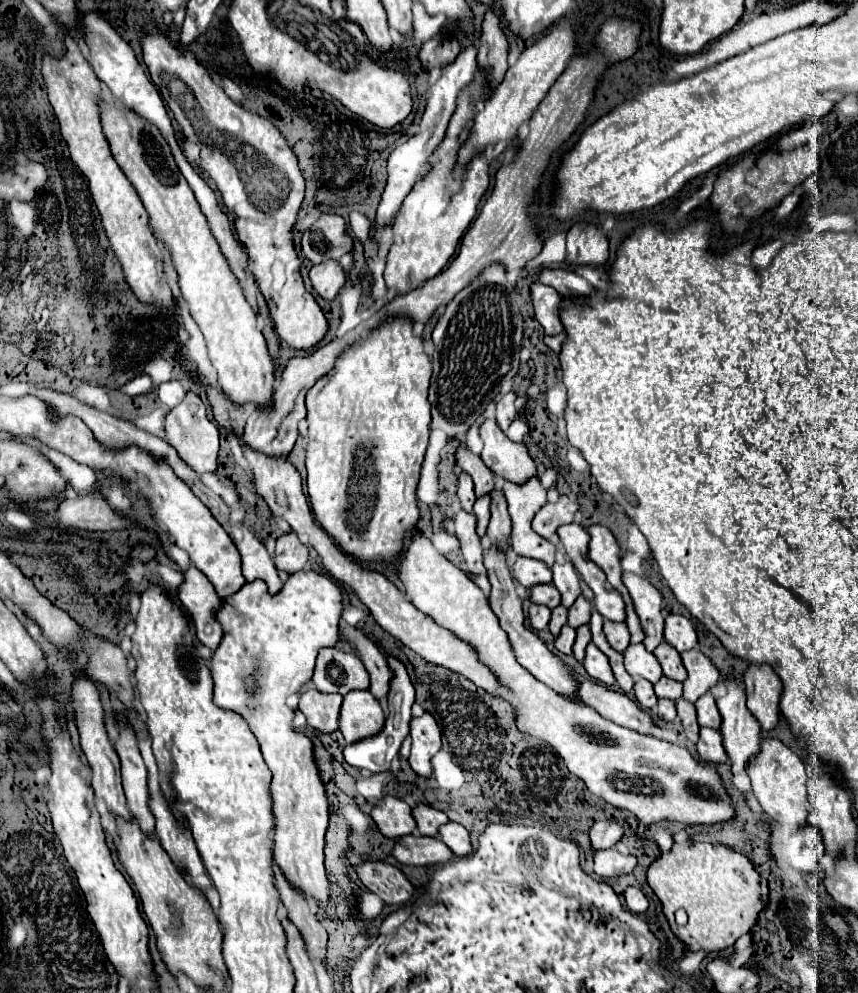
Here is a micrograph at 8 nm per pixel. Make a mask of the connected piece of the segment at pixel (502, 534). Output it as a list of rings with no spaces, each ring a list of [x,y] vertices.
[[[494,487],[492,495],[492,517],[488,523],[488,537],[492,539],[492,545],[498,545],[502,551],[510,551],[510,515],[506,511],[506,499],[500,487]]]

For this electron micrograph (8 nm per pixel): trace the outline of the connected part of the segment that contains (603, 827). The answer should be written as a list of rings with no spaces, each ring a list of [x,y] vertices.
[[[604,819],[604,821],[596,821],[590,829],[590,841],[592,847],[598,849],[608,849],[614,847],[616,841],[620,841],[624,837],[624,827],[614,821],[614,819]]]

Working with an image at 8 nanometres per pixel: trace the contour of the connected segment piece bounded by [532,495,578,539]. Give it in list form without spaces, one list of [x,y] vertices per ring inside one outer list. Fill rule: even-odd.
[[[560,495],[556,503],[546,503],[534,515],[532,527],[538,531],[538,535],[542,535],[544,539],[550,539],[560,525],[574,521],[576,511],[578,511],[578,503],[570,501],[566,495]]]

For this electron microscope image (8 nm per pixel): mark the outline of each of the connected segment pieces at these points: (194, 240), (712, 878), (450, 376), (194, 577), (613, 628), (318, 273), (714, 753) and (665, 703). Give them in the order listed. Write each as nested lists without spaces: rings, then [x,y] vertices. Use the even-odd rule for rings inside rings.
[[[104,99],[100,109],[102,131],[110,143],[114,159],[140,195],[156,239],[172,257],[182,297],[188,301],[190,315],[206,339],[208,357],[218,371],[218,383],[238,405],[246,405],[248,401],[266,405],[274,389],[274,363],[264,335],[258,329],[256,313],[246,303],[238,279],[222,257],[210,225],[200,213],[194,193],[170,153],[170,145],[166,145],[166,139],[162,139],[162,133],[158,133],[154,125],[134,117],[130,109]]]
[[[674,843],[668,853],[662,853],[648,869],[648,885],[662,901],[664,915],[672,931],[686,943],[690,951],[722,951],[748,933],[760,911],[768,903],[768,881],[760,877],[750,859],[730,847],[710,843]],[[678,907],[688,911],[688,923],[676,925],[674,913]]]
[[[490,263],[466,289],[458,291],[456,297],[444,307],[438,323],[432,331],[432,341],[436,351],[432,355],[432,379],[428,401],[432,403],[432,423],[430,429],[440,429],[446,433],[448,441],[466,433],[472,423],[486,411],[488,403],[500,393],[502,383],[510,381],[520,367],[522,349],[522,315],[516,305],[516,287],[506,279],[506,267],[502,263]]]
[[[192,567],[184,571],[184,577],[186,581],[180,585],[178,599],[196,627],[196,637],[210,651],[214,651],[224,635],[224,629],[216,619],[222,601],[216,595],[210,581],[206,579],[206,575],[202,575],[198,569]]]
[[[604,621],[604,633],[612,649],[618,653],[624,653],[626,647],[630,645],[630,633],[626,623],[614,623],[614,621]]]
[[[328,259],[328,261],[324,261],[324,263],[320,263],[320,265],[314,265],[314,267],[310,269],[312,289],[314,289],[322,299],[332,301],[332,299],[338,295],[338,291],[340,291],[340,287],[344,285],[344,281],[346,281],[346,275],[344,275],[344,271],[342,271],[342,267],[340,267],[338,261]]]
[[[702,727],[698,739],[698,753],[700,759],[706,763],[726,763],[728,757],[722,745],[722,733],[710,727]]]
[[[660,699],[658,705],[656,705],[656,709],[658,709],[656,713],[658,713],[660,719],[664,719],[664,721],[674,721],[674,717],[676,717],[676,705],[674,705],[674,701]]]

